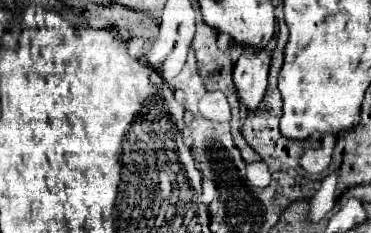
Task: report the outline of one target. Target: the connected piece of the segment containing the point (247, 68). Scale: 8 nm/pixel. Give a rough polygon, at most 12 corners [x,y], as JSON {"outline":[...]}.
{"outline":[[242,52],[234,68],[238,102],[256,112],[266,92],[270,54]]}

